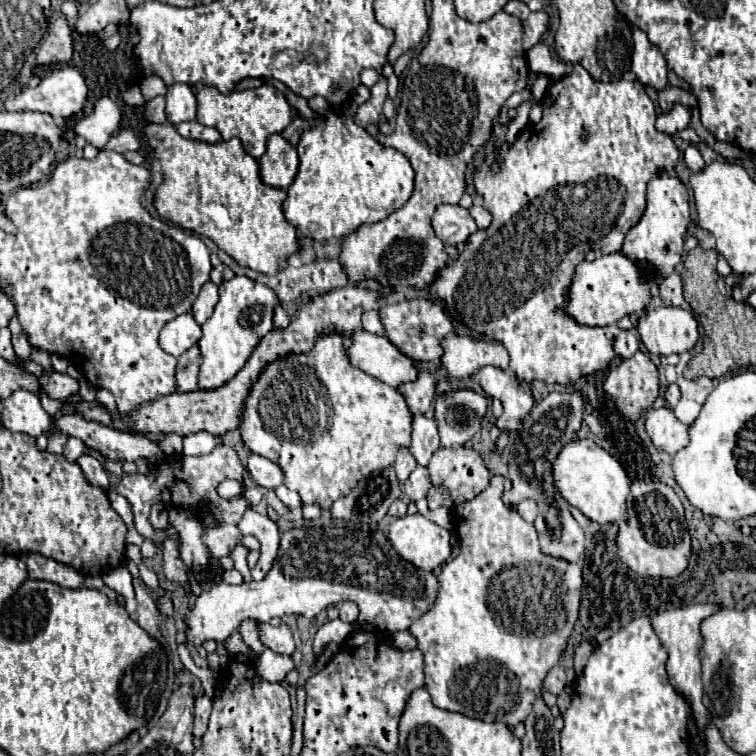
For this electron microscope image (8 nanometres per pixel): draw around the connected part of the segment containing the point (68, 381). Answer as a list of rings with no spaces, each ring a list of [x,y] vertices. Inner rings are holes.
[[[53,372],[49,376],[49,382],[45,386],[47,396],[53,400],[65,400],[73,394],[79,392],[79,382],[75,378],[71,378],[69,374],[61,374],[61,372]]]

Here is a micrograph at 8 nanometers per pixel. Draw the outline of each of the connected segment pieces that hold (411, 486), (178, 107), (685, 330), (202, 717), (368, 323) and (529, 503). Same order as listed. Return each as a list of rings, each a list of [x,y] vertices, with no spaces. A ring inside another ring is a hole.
[[[417,466],[411,476],[407,478],[407,482],[403,484],[403,492],[407,494],[409,500],[417,502],[421,498],[427,496],[427,490],[431,488],[431,480],[429,480],[429,470],[425,466]]]
[[[173,84],[167,92],[167,118],[171,124],[181,124],[187,120],[195,120],[197,100],[193,90],[187,84]]]
[[[673,306],[647,310],[637,324],[639,336],[651,354],[683,354],[691,350],[699,338],[697,320],[691,312]]]
[[[201,696],[195,700],[195,726],[193,726],[193,736],[201,738],[207,730],[209,724],[209,714],[211,714],[211,700],[207,696]]]
[[[377,310],[365,312],[365,314],[363,314],[363,320],[361,320],[361,326],[363,326],[363,330],[367,330],[367,332],[371,332],[371,334],[385,336],[385,326],[383,326]]]
[[[523,500],[515,506],[515,510],[521,514],[521,518],[525,518],[527,522],[533,522],[537,516],[537,504],[533,500]]]

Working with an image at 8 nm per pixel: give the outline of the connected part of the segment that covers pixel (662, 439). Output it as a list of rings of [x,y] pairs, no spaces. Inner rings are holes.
[[[671,408],[649,410],[647,418],[645,418],[645,430],[647,430],[647,436],[651,438],[653,446],[671,456],[689,444],[687,426],[681,424],[673,416]]]

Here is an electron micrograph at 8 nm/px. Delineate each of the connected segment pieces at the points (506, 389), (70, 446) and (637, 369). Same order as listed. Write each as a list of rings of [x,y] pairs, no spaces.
[[[483,366],[477,374],[483,392],[491,398],[501,400],[503,414],[499,418],[499,430],[517,430],[521,420],[529,414],[535,400],[531,390],[515,378],[509,378],[501,368]]]
[[[69,438],[67,444],[65,444],[65,450],[63,450],[63,456],[65,456],[65,460],[75,462],[75,460],[83,454],[83,450],[85,450],[85,444],[83,444],[81,440],[77,440],[77,438]]]
[[[639,350],[609,372],[603,388],[627,418],[637,420],[659,394],[657,366]]]

